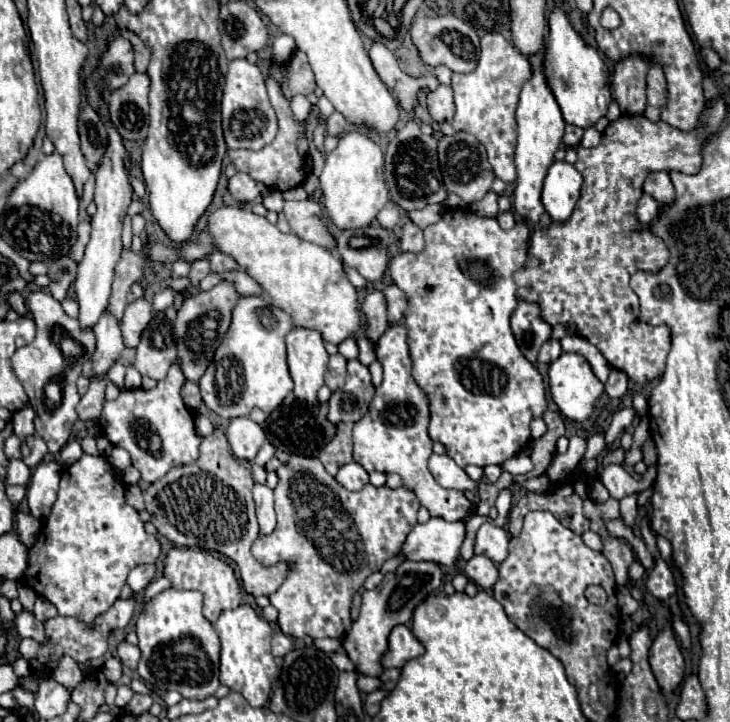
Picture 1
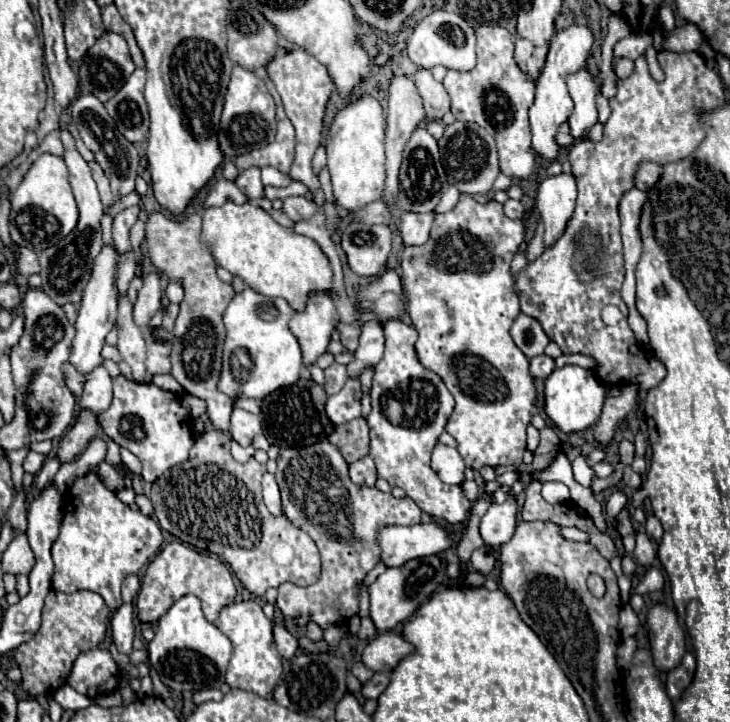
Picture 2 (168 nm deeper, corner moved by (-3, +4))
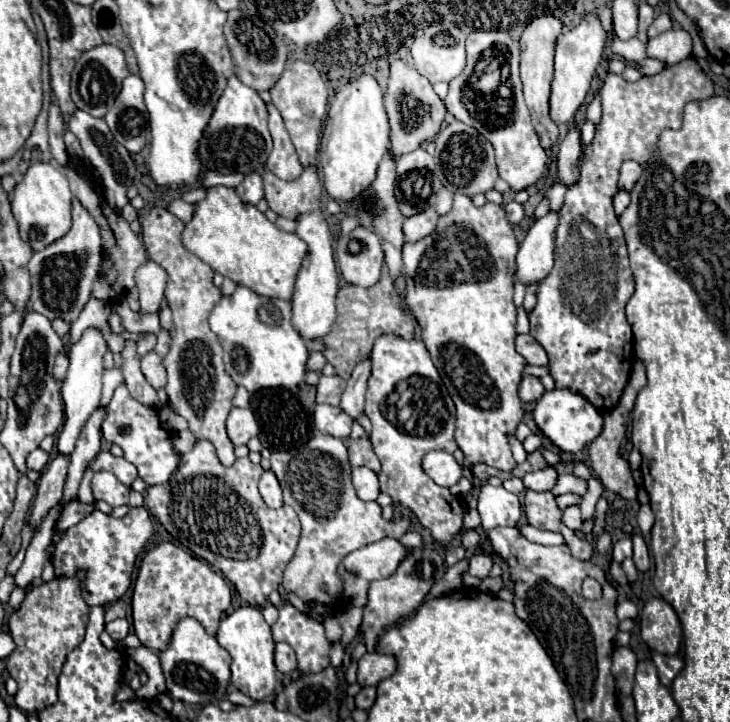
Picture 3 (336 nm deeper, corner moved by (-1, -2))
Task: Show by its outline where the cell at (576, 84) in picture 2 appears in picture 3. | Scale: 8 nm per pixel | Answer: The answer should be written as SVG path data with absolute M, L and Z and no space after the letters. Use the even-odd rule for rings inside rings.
M572 128L568 136L562 140L558 150L558 162L556 162L556 182L562 186L572 186L576 178L580 178L580 156L582 156L582 142L580 132Z

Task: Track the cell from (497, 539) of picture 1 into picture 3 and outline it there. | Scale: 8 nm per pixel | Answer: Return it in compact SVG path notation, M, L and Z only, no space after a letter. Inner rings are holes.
M484 484L480 488L476 510L482 518L484 530L496 526L516 526L522 516L518 496L502 486L492 486L492 484Z

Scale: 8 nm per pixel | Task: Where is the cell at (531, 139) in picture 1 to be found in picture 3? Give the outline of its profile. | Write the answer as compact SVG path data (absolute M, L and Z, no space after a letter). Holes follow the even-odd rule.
M596 14L584 16L576 28L572 28L570 32L566 32L558 38L556 64L554 64L556 72L554 72L552 96L550 96L550 116L554 122L560 124L562 120L574 120L576 110L582 106L582 102L592 86L592 78L602 60L602 52L604 52L606 44L608 44L608 32L604 30L604 26Z

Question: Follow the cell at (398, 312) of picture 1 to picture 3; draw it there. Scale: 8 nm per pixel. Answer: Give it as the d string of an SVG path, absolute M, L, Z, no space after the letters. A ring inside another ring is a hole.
M382 268L382 278L370 288L358 288L358 286L342 286L336 294L336 308L338 316L332 326L332 330L324 336L318 338L318 342L324 344L324 358L334 366L336 374L342 376L344 380L350 378L354 366L362 362L364 358L370 358L374 340L384 336L384 334L396 334L400 338L414 338L414 316L410 316L402 300L396 292L394 280L388 274L388 268ZM380 326L380 328L378 328Z

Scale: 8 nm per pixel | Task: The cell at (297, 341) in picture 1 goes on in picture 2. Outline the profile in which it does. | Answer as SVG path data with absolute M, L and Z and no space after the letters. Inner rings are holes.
M324 292L310 294L304 312L296 312L290 320L290 332L296 336L302 362L306 368L314 366L322 354L326 354L330 344L330 334L334 330L336 306Z

